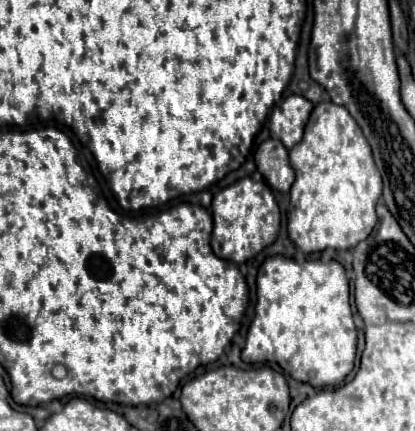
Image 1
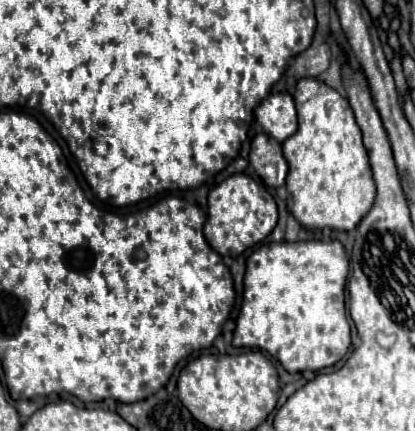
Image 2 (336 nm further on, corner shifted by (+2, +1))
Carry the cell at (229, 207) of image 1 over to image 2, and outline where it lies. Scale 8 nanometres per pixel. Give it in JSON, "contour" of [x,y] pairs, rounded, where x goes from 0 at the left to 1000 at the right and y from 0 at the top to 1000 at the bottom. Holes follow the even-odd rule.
{"contour":[[[559,406],[501,448],[501,513],[492,522],[492,550],[506,573],[530,592],[578,592],[598,573],[612,573],[641,555],[670,513],[670,480],[636,429],[617,425],[598,406]]]}

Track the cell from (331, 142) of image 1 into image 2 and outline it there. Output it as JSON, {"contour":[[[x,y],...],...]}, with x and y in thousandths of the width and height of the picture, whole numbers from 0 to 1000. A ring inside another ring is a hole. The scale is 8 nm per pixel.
{"contour":[[[728,183],[708,216],[713,253],[718,253],[718,304],[680,332],[684,364],[694,374],[694,490],[708,508],[737,531],[810,531],[810,536],[848,536],[867,508],[896,485],[906,462],[906,429],[896,415],[887,355],[872,336],[872,304],[853,276],[843,239],[800,202],[781,197],[766,183]]]}

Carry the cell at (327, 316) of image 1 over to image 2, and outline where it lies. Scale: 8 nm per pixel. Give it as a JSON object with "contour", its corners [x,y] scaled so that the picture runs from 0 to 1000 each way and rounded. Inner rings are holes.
{"contour":[[[819,559],[627,568],[593,610],[588,698],[569,740],[564,805],[646,814],[694,865],[800,852],[843,810],[843,754],[829,722],[834,643],[839,596]]]}

